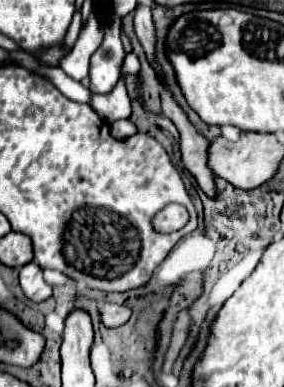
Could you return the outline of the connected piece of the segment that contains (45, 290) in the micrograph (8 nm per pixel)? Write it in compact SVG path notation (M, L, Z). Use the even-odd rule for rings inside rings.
M35 261L21 267L19 281L21 281L21 289L23 289L25 297L35 301L35 303L45 301L45 299L49 299L53 295L51 287L43 279L43 269Z

